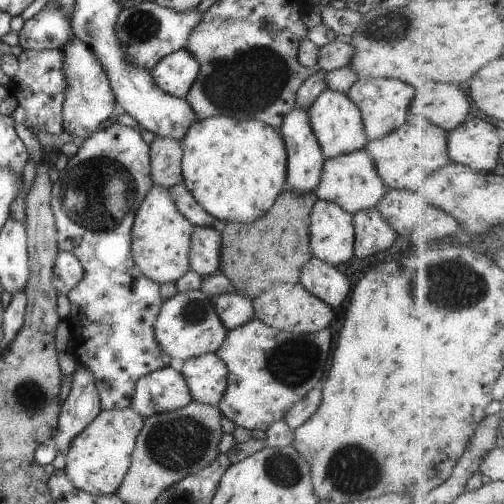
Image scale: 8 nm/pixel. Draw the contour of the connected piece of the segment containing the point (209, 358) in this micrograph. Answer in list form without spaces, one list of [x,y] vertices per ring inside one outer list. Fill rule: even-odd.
[[[216,353],[188,358],[179,364],[194,401],[217,406],[228,386],[228,368]]]

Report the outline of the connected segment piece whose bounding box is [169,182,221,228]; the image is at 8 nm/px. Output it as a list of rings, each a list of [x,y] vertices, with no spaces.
[[[179,183],[172,186],[170,189],[170,194],[174,199],[174,204],[176,208],[182,213],[184,218],[188,219],[190,224],[194,226],[216,226],[221,227],[220,221],[213,216],[210,216],[198,201],[192,196],[192,193],[184,186],[184,183]]]

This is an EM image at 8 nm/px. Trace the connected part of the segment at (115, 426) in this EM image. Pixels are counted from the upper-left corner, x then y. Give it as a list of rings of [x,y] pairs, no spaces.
[[[131,406],[120,410],[102,409],[80,434],[76,434],[66,454],[65,473],[78,490],[100,496],[115,493],[128,472],[136,437],[145,417]]]

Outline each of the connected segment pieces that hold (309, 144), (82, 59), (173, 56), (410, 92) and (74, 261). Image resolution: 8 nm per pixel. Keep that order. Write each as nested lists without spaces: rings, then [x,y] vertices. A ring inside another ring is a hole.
[[[294,105],[294,108],[284,116],[279,131],[284,139],[288,156],[285,186],[288,187],[288,190],[294,190],[298,194],[315,192],[316,187],[320,184],[325,158],[316,140],[316,134],[313,133],[312,126],[310,126],[308,111],[302,106]]]
[[[72,32],[68,42],[60,48],[64,54],[64,76],[66,88],[64,88],[63,104],[63,130],[80,143],[98,130],[98,126],[112,116],[114,104],[117,100],[110,86],[108,76],[104,72],[104,66],[98,62],[96,54]]]
[[[182,47],[161,58],[151,71],[153,81],[160,90],[185,98],[200,70],[200,62]]]
[[[358,77],[346,94],[360,109],[364,134],[366,134],[368,142],[372,142],[372,140],[390,134],[393,130],[400,128],[407,122],[408,108],[416,94],[416,90],[411,83],[405,83],[401,80],[382,77]]]
[[[59,250],[56,255],[53,271],[52,284],[54,284],[58,295],[67,295],[84,276],[80,260],[71,252],[63,250]]]

